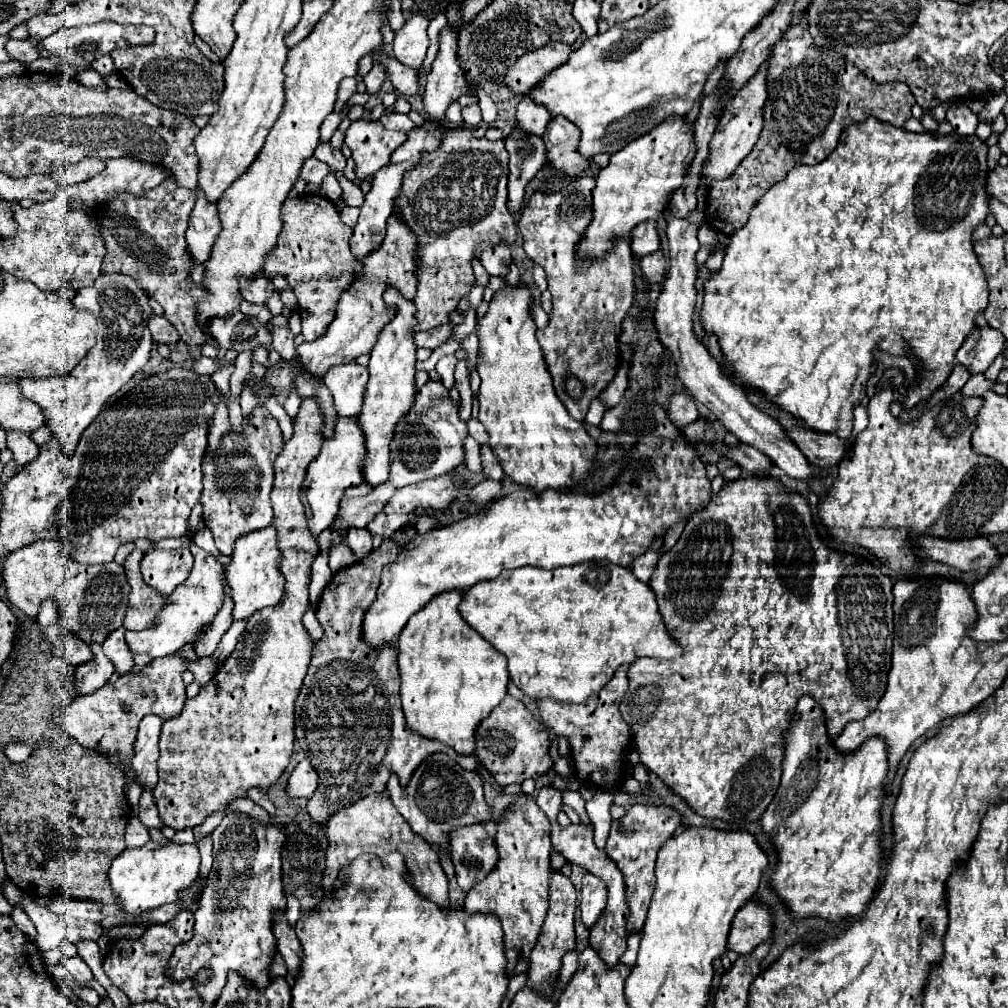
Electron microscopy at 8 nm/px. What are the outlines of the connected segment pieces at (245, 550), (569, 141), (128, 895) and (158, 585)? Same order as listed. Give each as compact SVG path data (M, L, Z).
M267 527L267 529L257 529L251 531L243 537L237 539L235 543L235 551L231 555L231 565L225 571L225 577L233 589L233 619L247 619L251 617L257 609L269 607L269 605L277 605L283 597L283 585L285 585L285 577L279 571L279 563L283 559L279 547L277 547L277 531L275 527Z
M555 117L543 133L549 165L565 175L579 175L585 171L591 161L579 153L579 137L579 129L569 119Z
M145 843L143 847L125 849L119 853L109 869L109 881L113 885L119 903L125 913L143 913L147 909L155 909L165 903L173 903L177 899L179 889L185 889L199 875L199 849L197 845L179 845L179 843Z
M153 549L145 553L141 561L143 579L155 589L171 595L191 573L193 557L187 549L183 551L165 551Z

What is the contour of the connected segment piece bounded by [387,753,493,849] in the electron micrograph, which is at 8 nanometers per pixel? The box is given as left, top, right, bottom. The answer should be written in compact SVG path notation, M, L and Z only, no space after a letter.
M433 753L427 757L411 775L409 783L403 787L393 773L387 783L387 793L397 807L397 811L407 819L411 829L419 833L429 843L439 843L447 849L447 833L461 825L471 825L475 821L491 821L491 809L483 799L483 781L477 771L465 771L447 753Z

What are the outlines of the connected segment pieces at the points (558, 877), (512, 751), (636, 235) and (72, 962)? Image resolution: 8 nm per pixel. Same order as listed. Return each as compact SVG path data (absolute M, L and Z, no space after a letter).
M551 871L549 879L549 913L541 927L539 939L531 951L531 963L529 963L529 985L543 985L543 989L551 989L549 983L557 977L561 969L561 957L565 951L575 947L575 931L573 931L573 917L575 917L575 901L577 893L569 877L565 877L561 871Z
M509 693L475 729L475 755L485 769L495 775L499 785L523 783L529 777L547 773L553 763L549 757L549 745L549 733L543 731L543 723L523 705L523 701Z
M639 223L631 231L631 251L637 259L655 253L659 249L659 235L657 235L657 223Z
M79 955L63 959L63 965L67 967L67 971L71 973L71 977L75 979L75 983L77 983L79 987L81 987L81 985L85 985L85 983L89 983L89 981L93 979L91 969L87 967L87 963L85 963L85 961L83 961Z

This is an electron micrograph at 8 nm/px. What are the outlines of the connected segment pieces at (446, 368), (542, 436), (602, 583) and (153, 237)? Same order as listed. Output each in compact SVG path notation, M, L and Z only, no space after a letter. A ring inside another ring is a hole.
M449 355L443 357L439 363L437 363L437 373L441 375L441 379L443 379L443 383L445 383L445 387L447 389L451 389L451 387L454 386L455 380L454 380L454 369L455 365L457 364L458 359L455 357L455 355Z
M525 283L515 287L505 285L501 291L493 295L489 301L489 309L483 317L477 317L475 333L479 337L479 363L477 373L481 377L479 387L479 421L485 425L489 433L489 445L497 455L505 475L509 475L515 483L531 487L535 493L545 489L563 489L571 487L585 479L587 471L593 467L593 457L597 451L597 443L585 431L583 423L575 421L567 407L555 393L555 385L551 373L547 371L543 351L537 343L537 325L533 321L533 293Z
M587 561L557 569L507 569L499 577L479 581L467 589L459 613L481 637L507 657L513 683L533 699L551 697L555 701L583 703L603 689L619 665L633 663L639 657L673 659L681 653L681 645L663 623L655 591L639 581L629 567L611 565L609 561Z
M167 177L143 197L115 197L115 201L103 209L105 217L101 227L107 245L103 273L127 273L135 277L139 285L143 285L143 289L147 289L147 293L165 309L165 317L175 325L181 341L185 341L191 351L213 341L197 323L197 305L209 293L203 285L189 281L193 257L187 249L185 231L195 197L195 191L183 189Z

